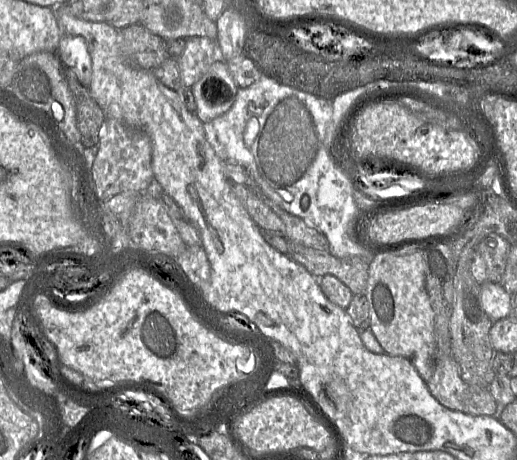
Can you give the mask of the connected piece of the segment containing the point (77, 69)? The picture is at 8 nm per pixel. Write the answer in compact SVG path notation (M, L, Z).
M62 34L57 56L63 64L65 77L74 73L80 84L89 86L92 77L92 62L83 37Z

